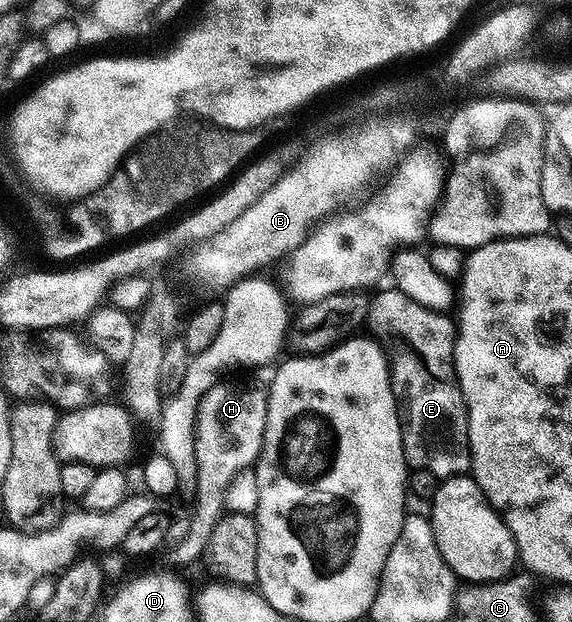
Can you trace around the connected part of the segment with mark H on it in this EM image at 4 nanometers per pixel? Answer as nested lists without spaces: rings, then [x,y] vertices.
[[[219,381],[201,397],[197,407],[195,421],[195,445],[197,485],[194,496],[194,509],[189,516],[189,529],[181,540],[175,542],[170,548],[166,561],[169,568],[181,569],[194,561],[200,561],[205,554],[208,539],[211,538],[212,528],[222,516],[225,510],[225,491],[233,482],[234,475],[242,470],[251,468],[257,461],[259,449],[263,441],[264,423],[267,421],[267,390],[254,383],[232,383],[230,381]]]

